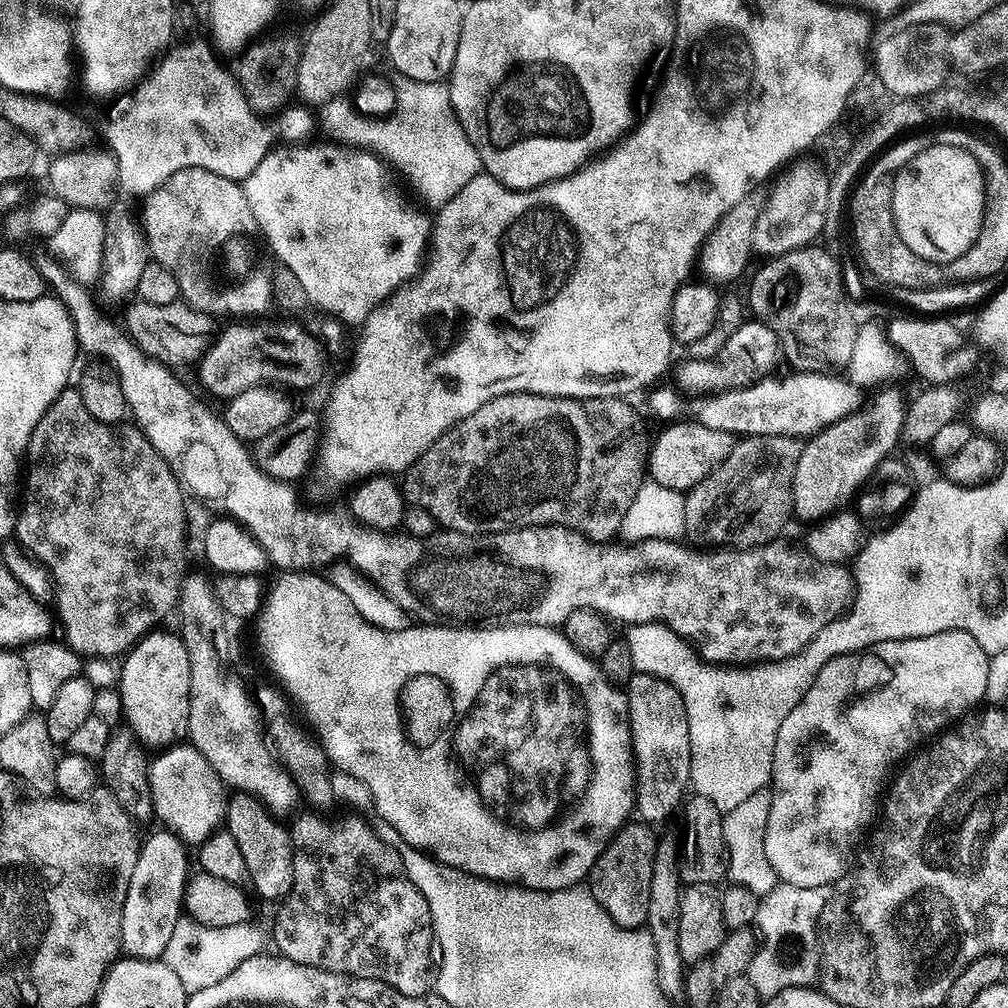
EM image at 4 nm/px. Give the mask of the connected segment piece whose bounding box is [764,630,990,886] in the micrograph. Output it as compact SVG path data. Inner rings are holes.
M946 630L922 638L881 640L879 644L875 644L870 649L839 656L830 662L826 662L826 666L822 666L818 678L814 678L814 686L810 686L810 690L802 698L802 702L798 702L798 706L794 706L794 710L790 710L790 714L786 714L782 726L778 726L778 738L774 742L772 778L770 781L772 801L770 802L770 818L766 818L766 838L764 841L766 842L766 858L770 860L770 866L776 871L777 881L794 886L832 886L835 885L836 881L843 878L844 873L850 867L850 861L853 859L858 845L861 843L860 831L867 826L872 811L874 811L873 816L877 811L877 801L875 804L872 799L876 795L878 795L877 797L881 795L893 769L909 753L919 749L929 738L935 737L937 733L947 729L953 722L967 717L977 707L975 704L984 700L989 655L989 652L982 650L982 646L978 646L978 642L974 642L974 638L970 638L968 632Z

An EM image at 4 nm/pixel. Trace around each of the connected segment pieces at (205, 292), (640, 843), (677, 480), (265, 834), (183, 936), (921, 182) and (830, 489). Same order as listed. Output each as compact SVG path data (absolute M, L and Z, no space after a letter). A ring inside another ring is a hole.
M187 168L178 170L143 200L142 227L151 259L174 274L180 299L185 304L213 318L221 318L227 312L260 312L269 307L270 300L265 293L264 296L260 292L235 296L232 292L216 292L212 281L212 259L217 259L224 243L231 236L248 234L256 228L243 183L205 168Z
M629 822L612 837L602 854L586 873L586 886L594 898L623 928L644 928L650 901L650 878L653 873L657 833L643 822Z
M672 422L660 437L653 439L648 453L647 475L654 482L675 492L687 493L702 478L706 478L736 449L738 440L724 428L711 428L707 422L680 424Z
M236 792L235 794L229 795L226 831L234 834L234 838L238 842L238 847L242 850L242 859L246 861L250 888L253 888L258 895L265 896L268 900L276 900L275 902L283 901L294 882L292 838L289 829L287 827L284 829L280 824L283 823L277 817L273 816L255 796L248 796L245 792Z
M182 918L174 926L174 934L166 946L163 962L178 974L178 979L188 994L206 990L214 982L222 982L242 962L252 956L261 955L262 936L256 930L255 923L249 922L238 926L202 926L191 918Z
M937 142L937 144L929 143L905 168L901 168L895 174L892 181L892 213L894 214L894 222L902 242L906 242L906 246L910 246L910 250L914 254L918 254L927 260L932 260L935 264L949 264L954 258L962 258L962 254L966 254L966 250L970 250L974 238L978 238L978 230L984 217L984 172L980 169L978 161L965 148L955 148L943 142Z
M880 390L875 393L876 405L867 412L867 410L861 410L853 415L846 417L845 419L839 420L836 424L832 424L829 428L824 428L823 431L817 432L815 436L811 437L804 444L804 449L802 454L798 458L798 470L794 470L794 482L792 483L792 510L797 517L799 516L820 516L818 518L827 518L841 510L847 509L848 504L856 496L856 491L867 482L868 479L875 477L877 475L877 468L883 462L883 460L891 457L893 453L896 452L896 443L899 445L901 443L902 437L900 431L904 425L904 414L906 411L906 400L903 400L896 392L884 392L888 390Z

